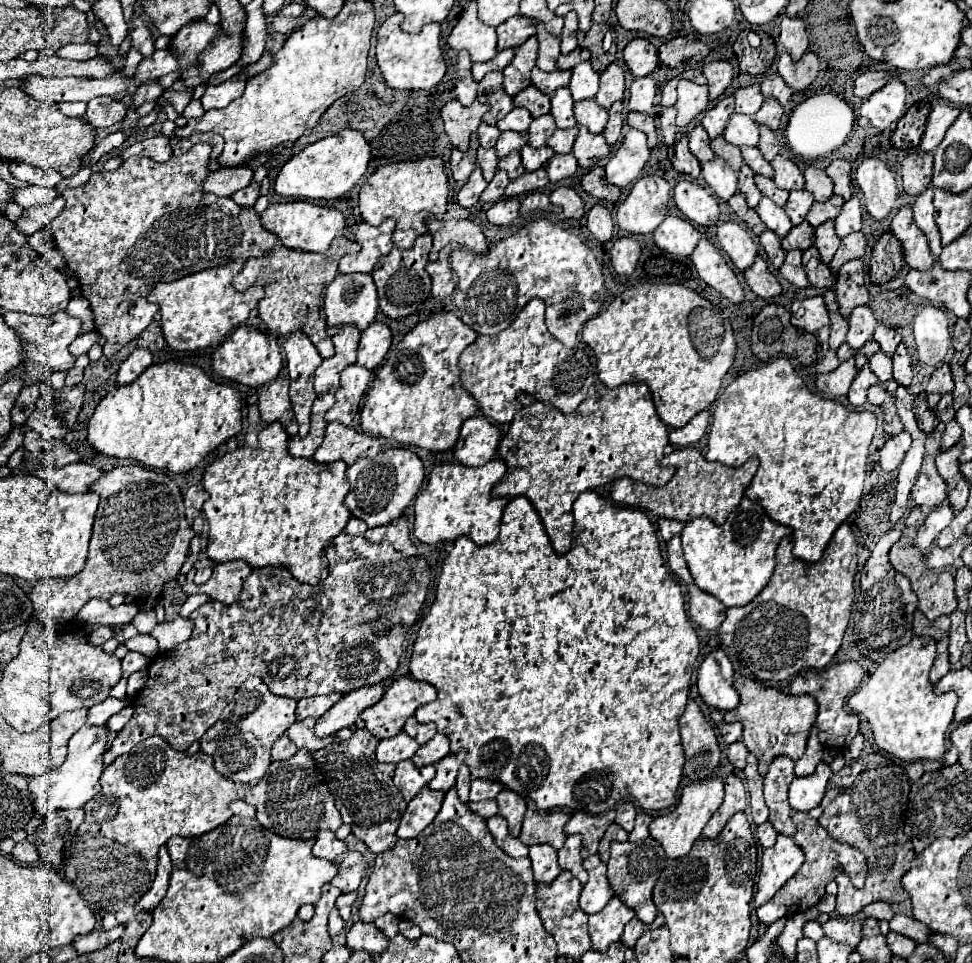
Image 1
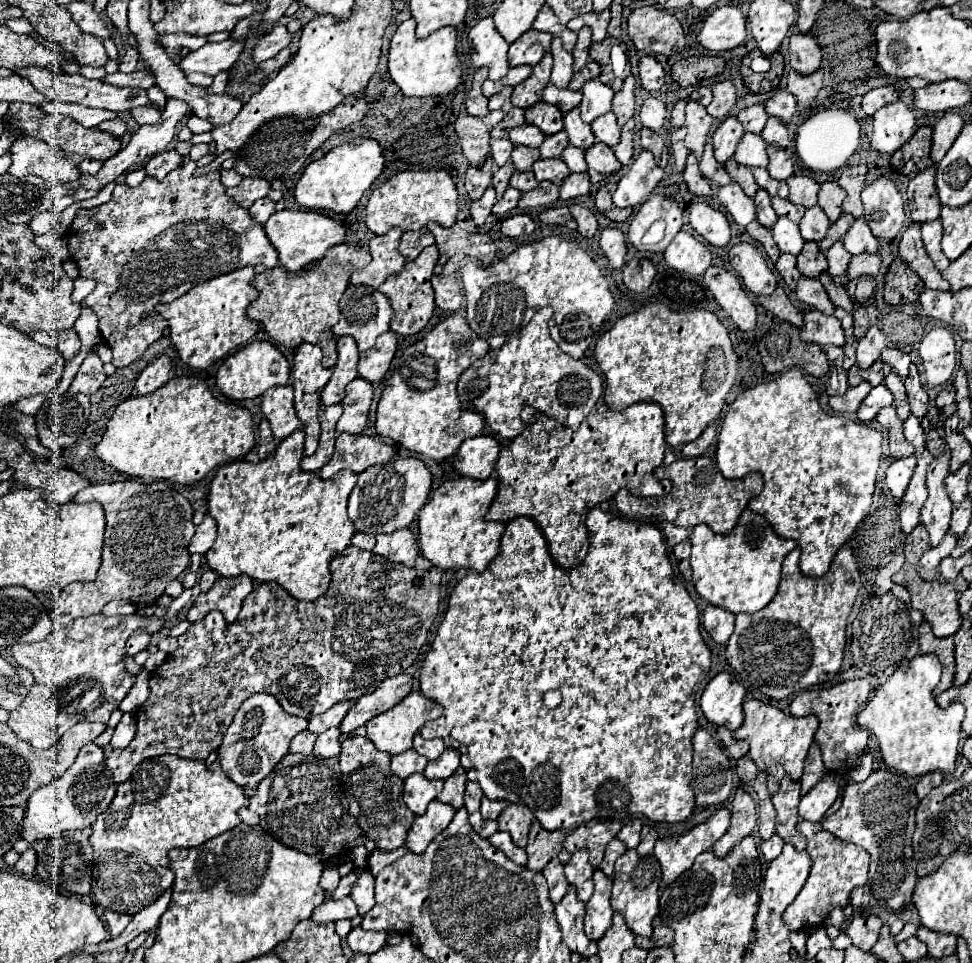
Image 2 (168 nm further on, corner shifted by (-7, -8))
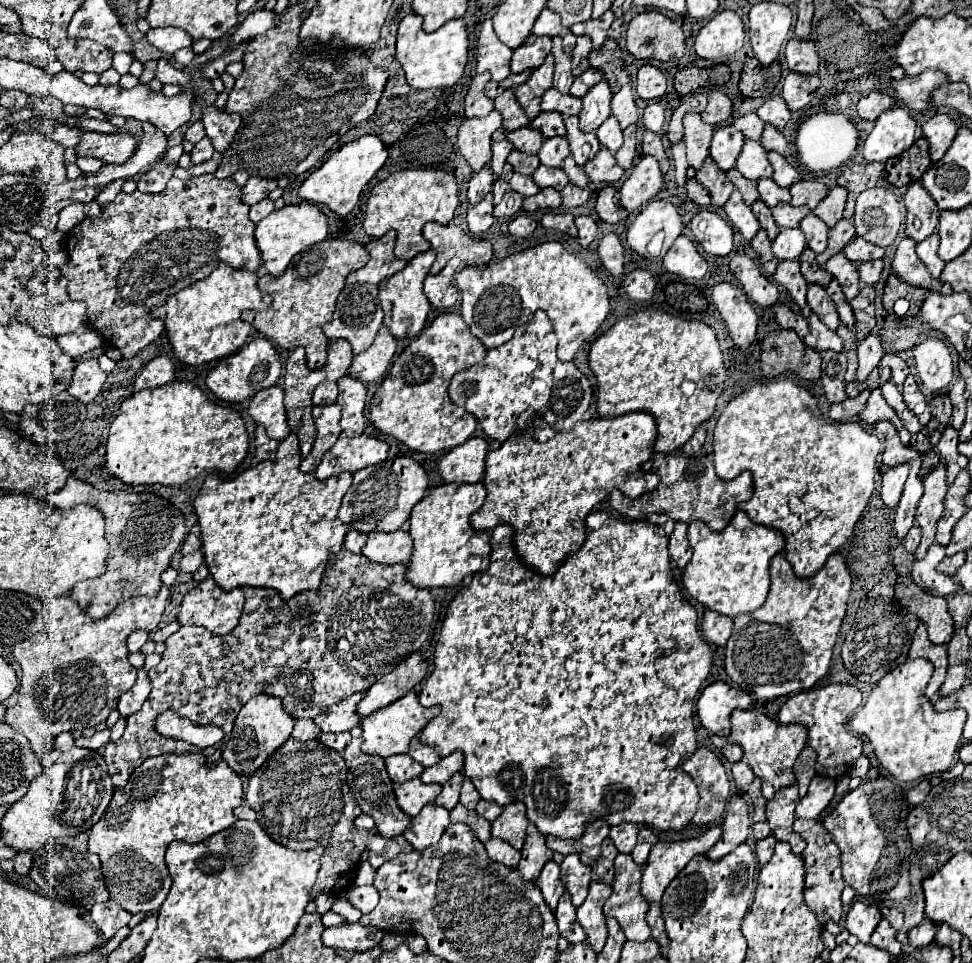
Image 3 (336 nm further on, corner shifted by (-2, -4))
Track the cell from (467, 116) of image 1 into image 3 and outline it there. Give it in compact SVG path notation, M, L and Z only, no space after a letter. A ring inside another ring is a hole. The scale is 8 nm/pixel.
M491 111L481 119L465 119L459 127L457 147L473 171L491 161L491 135L501 127L501 113Z

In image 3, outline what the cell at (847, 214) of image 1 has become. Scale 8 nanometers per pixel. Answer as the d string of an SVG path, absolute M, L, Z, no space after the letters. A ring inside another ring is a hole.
M857 235L857 237L853 237L853 239L847 243L847 247L843 249L843 253L845 253L845 257L847 257L849 261L859 263L859 261L881 259L885 251L883 251L879 245L873 245L873 243L869 243L869 241L865 241L863 237Z

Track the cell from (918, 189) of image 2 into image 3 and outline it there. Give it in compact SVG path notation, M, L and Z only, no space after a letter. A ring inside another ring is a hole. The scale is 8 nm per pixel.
M911 181L903 195L907 207L907 237L913 241L923 241L929 237L939 223L939 207L935 205L933 197L921 185L921 181Z

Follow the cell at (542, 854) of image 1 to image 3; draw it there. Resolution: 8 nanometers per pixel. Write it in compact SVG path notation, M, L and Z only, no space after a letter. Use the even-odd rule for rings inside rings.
M547 861L541 875L539 875L539 879L537 879L537 883L541 887L541 893L543 893L545 901L547 901L547 905L551 909L555 909L559 897L565 891L565 887L561 883L561 877L559 877L559 865L555 861Z

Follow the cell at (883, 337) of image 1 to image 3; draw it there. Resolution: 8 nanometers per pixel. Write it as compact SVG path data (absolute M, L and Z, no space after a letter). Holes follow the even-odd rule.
M887 353L887 355L883 355L881 365L887 365L887 367L891 369L891 381L893 381L897 387L901 387L903 381L905 381L905 377L909 375L907 363L905 363L901 357L897 357L895 353Z

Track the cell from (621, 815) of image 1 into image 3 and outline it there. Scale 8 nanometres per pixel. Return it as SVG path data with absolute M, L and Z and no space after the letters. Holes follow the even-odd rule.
M621 823L611 827L609 839L615 843L619 853L631 853L637 843L637 833L639 833L639 827L635 823Z

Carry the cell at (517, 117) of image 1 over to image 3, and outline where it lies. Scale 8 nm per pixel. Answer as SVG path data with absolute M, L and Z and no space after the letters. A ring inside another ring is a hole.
M521 127L507 133L507 139L525 153L537 153L539 145L543 143L543 135L531 127Z

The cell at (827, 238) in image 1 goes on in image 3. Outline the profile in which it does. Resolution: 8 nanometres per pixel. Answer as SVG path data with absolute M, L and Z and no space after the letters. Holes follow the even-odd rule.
M835 253L827 263L825 269L839 281L843 293L847 299L853 299L859 293L859 273L857 273L857 265L847 261L847 257L843 257L843 253Z

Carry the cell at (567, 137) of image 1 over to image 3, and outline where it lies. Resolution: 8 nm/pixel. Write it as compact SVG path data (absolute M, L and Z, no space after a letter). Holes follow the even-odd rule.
M569 155L565 161L563 161L563 171L567 173L569 177L569 183L577 185L577 187L589 187L589 177L583 173L583 167L575 165L575 159Z

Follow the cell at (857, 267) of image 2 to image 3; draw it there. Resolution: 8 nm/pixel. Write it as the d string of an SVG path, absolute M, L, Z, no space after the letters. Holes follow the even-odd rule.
M881 259L857 263L857 271L861 275L861 283L863 285L875 285L879 281L879 277L881 277L881 269L883 269L883 261Z

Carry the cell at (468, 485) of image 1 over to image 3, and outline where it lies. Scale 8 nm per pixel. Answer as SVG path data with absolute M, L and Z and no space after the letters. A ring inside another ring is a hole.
M453 483L433 487L423 501L419 501L409 517L413 537L413 557L407 567L407 579L417 587L457 587L463 577L487 571L491 553L489 531L477 531L471 527L469 517L485 501L483 483L461 483L453 491Z

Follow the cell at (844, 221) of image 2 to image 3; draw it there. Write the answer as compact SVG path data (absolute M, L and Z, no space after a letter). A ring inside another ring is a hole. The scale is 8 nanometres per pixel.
M841 219L841 221L837 221L837 225L829 229L829 243L827 243L827 249L817 255L819 265L823 267L825 261L827 261L833 253L843 251L843 247L847 245L847 241L851 241L853 237L855 237L855 225L853 225L853 221L851 221L851 219Z

